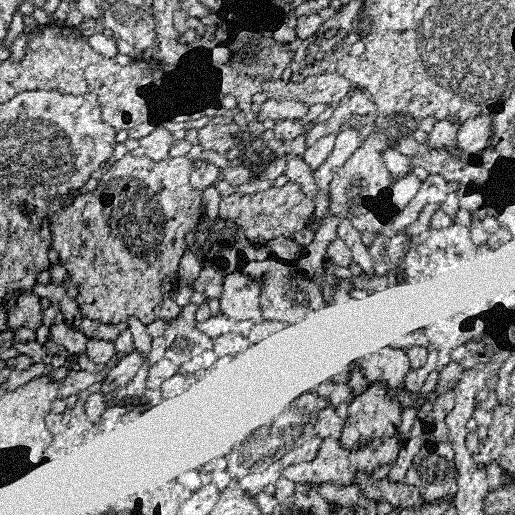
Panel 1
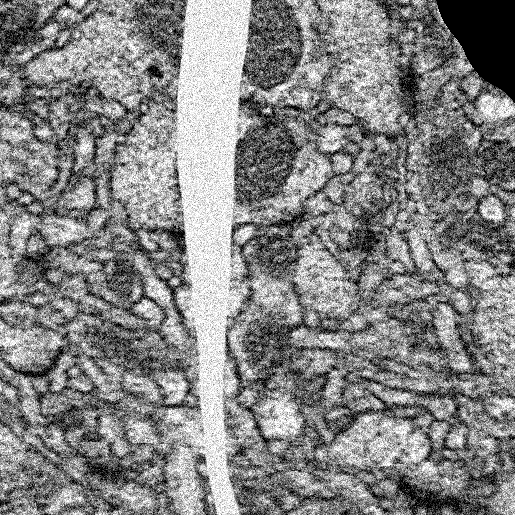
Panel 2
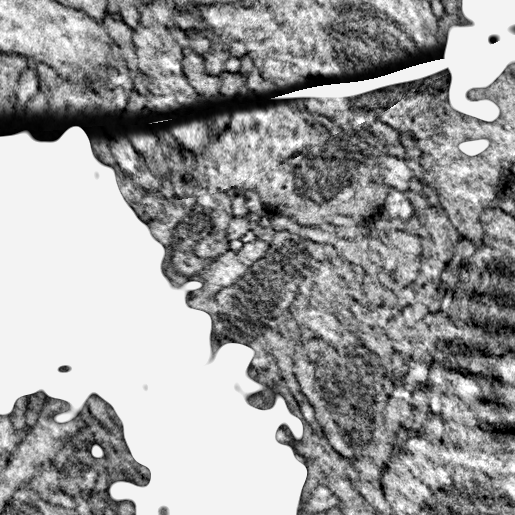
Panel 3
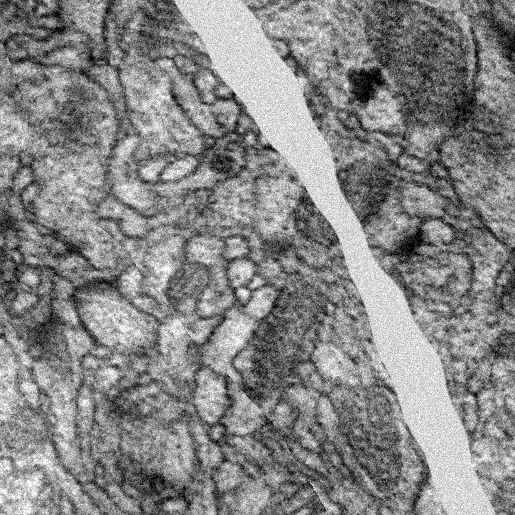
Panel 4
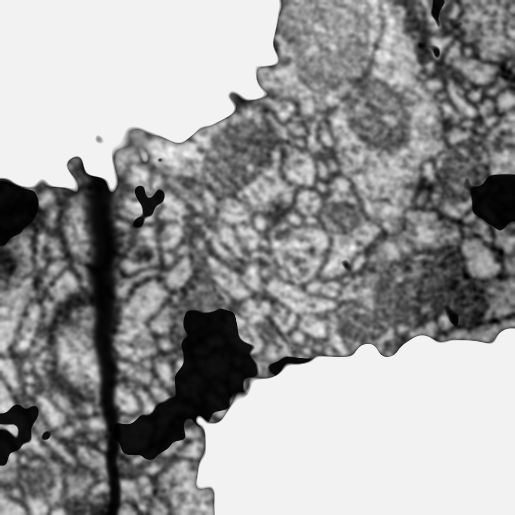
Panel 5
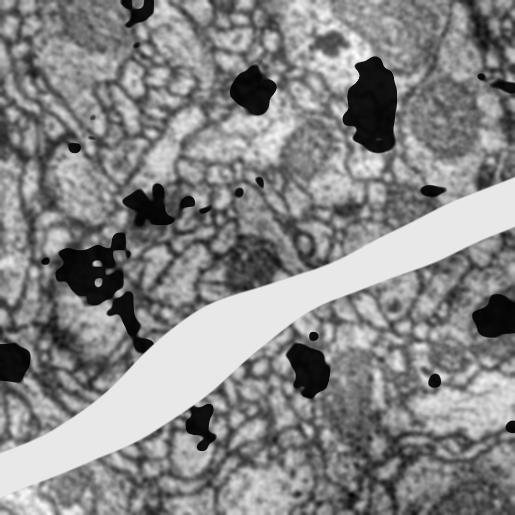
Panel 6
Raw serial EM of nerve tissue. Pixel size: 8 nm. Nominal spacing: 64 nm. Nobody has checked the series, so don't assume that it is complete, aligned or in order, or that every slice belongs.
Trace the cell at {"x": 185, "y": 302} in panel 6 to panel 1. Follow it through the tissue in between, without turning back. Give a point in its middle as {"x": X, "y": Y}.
{"x": 242, "y": 297}

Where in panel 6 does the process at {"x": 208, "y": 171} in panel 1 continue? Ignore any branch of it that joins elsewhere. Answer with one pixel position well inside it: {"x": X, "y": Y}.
{"x": 300, "y": 203}

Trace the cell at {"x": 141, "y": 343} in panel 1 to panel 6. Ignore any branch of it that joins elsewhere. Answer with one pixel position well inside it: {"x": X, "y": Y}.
{"x": 119, "y": 163}

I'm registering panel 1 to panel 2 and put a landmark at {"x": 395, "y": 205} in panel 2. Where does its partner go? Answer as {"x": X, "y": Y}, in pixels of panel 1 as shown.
{"x": 250, "y": 117}

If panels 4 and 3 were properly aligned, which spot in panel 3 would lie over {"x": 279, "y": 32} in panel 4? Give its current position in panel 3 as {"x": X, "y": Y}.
{"x": 239, "y": 32}

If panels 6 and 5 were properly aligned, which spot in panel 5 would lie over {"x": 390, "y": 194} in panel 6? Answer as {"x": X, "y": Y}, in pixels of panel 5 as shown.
{"x": 319, "y": 200}

